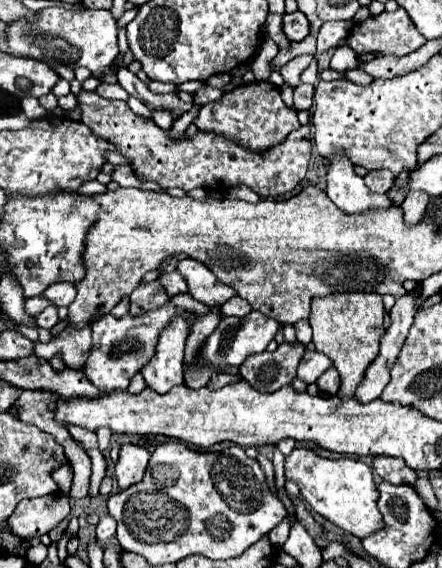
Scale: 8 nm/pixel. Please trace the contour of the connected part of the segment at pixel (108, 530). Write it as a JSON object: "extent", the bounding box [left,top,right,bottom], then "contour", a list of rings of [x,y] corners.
{"extent":[97,514,115,542],"contour":[[[109,514],[103,516],[97,524],[97,540],[99,542],[105,542],[109,540],[111,536],[115,536],[115,518],[111,518]]]}

